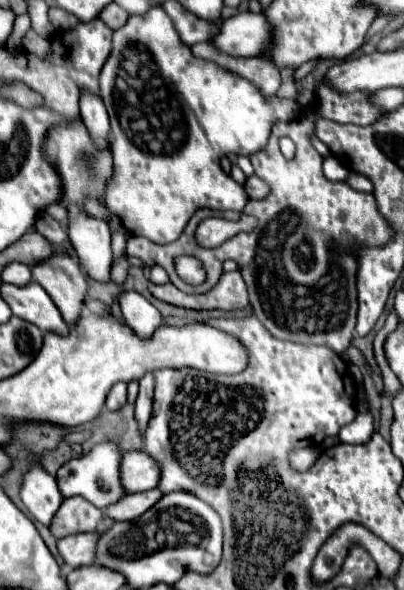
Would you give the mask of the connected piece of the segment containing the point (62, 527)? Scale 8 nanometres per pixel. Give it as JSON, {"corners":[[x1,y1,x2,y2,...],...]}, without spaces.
{"corners":[[70,497,64,499,64,503,60,505,50,531,54,537,60,539,64,535,80,531,94,531,100,525,100,521,102,521,102,511,98,507,94,507,82,497]]}

